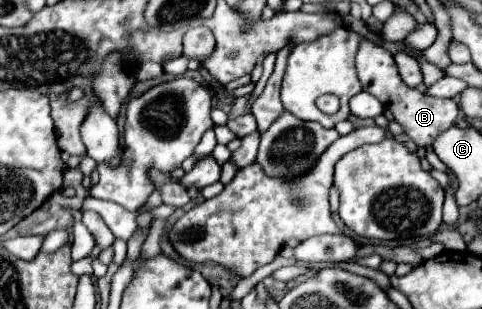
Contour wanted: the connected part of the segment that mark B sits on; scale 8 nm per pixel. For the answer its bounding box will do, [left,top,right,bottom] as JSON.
[355,39,459,147]

